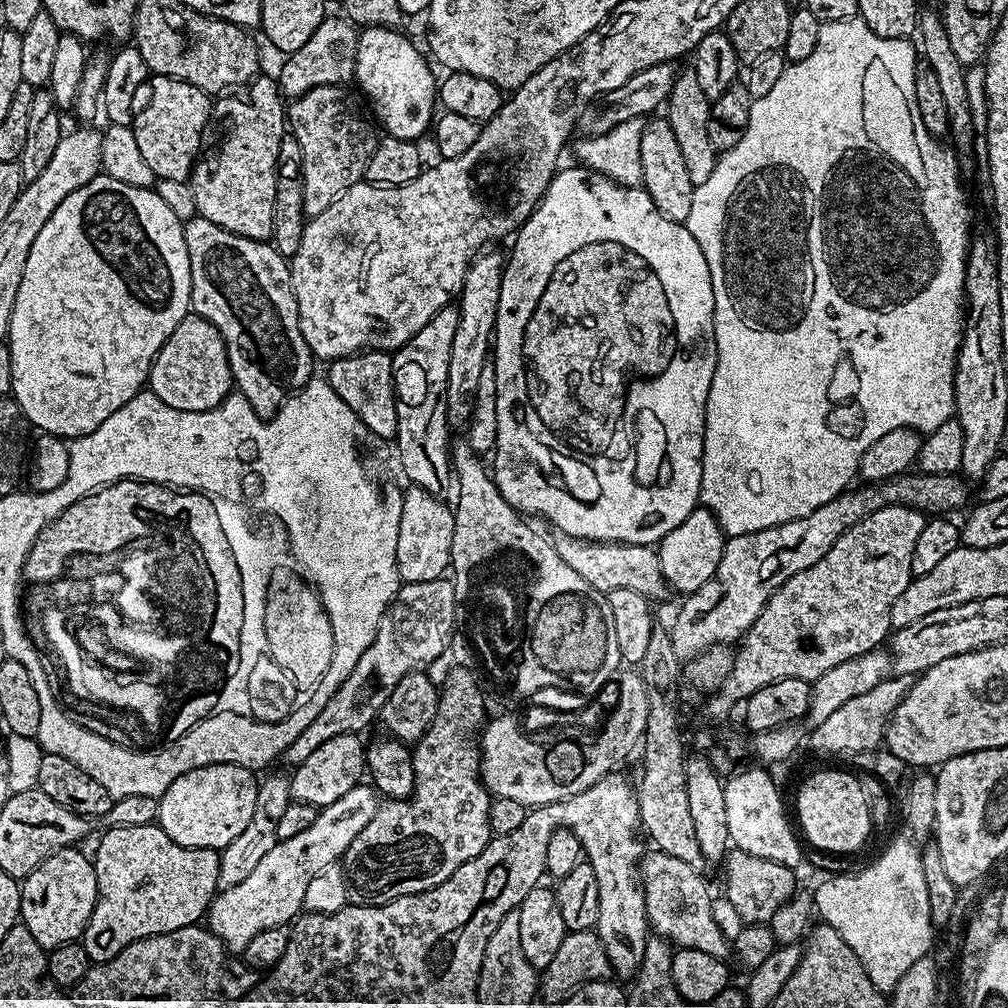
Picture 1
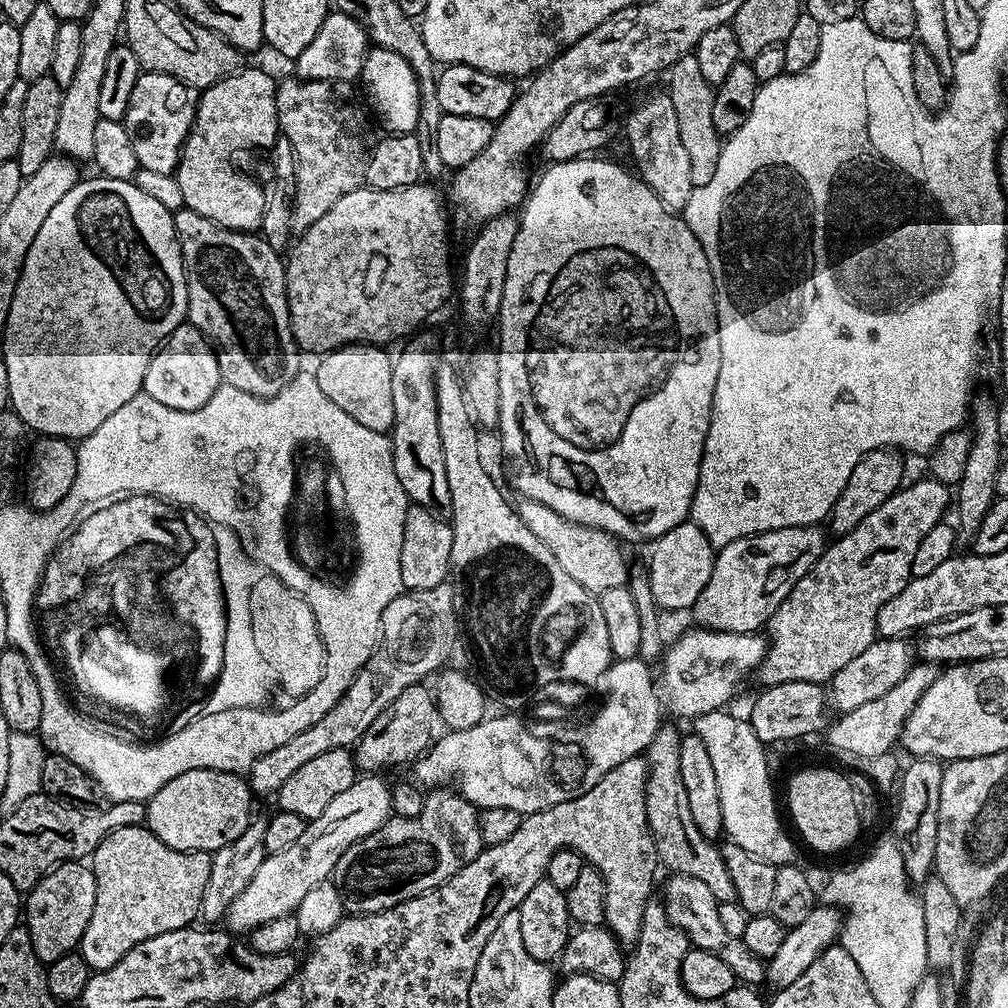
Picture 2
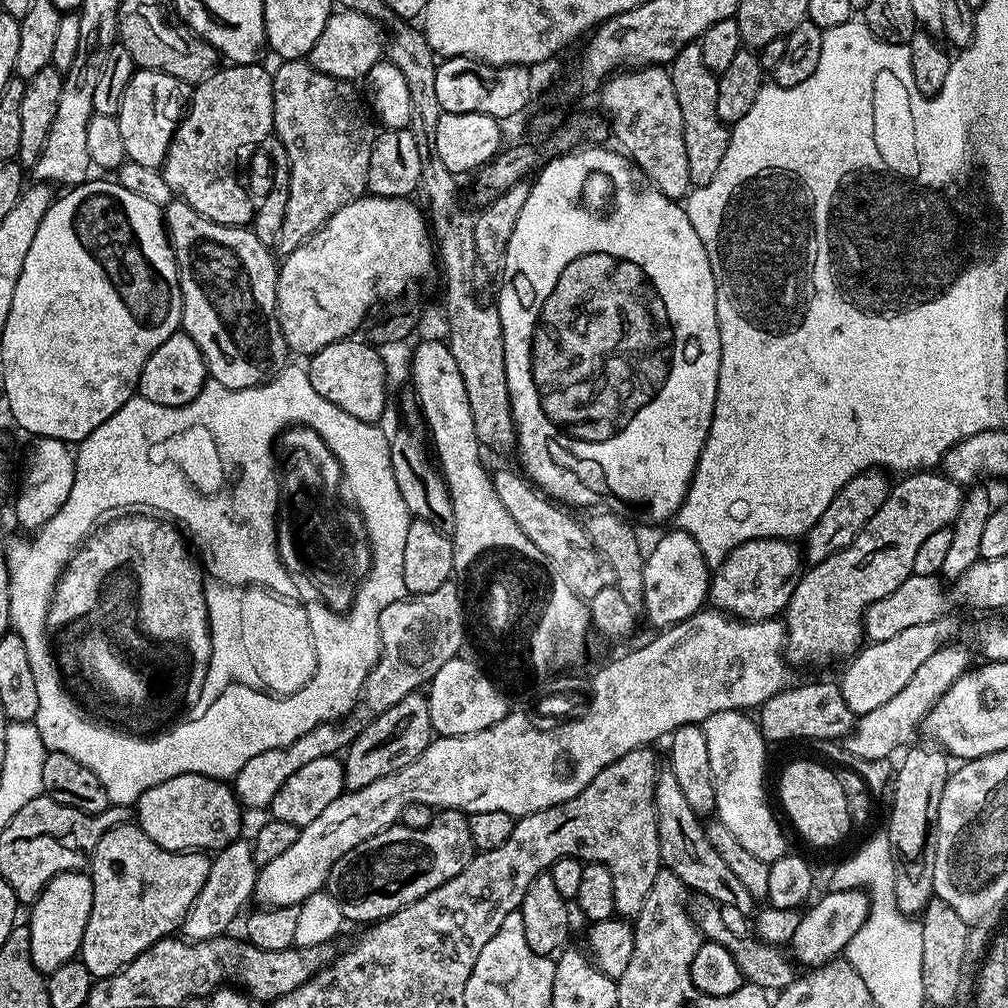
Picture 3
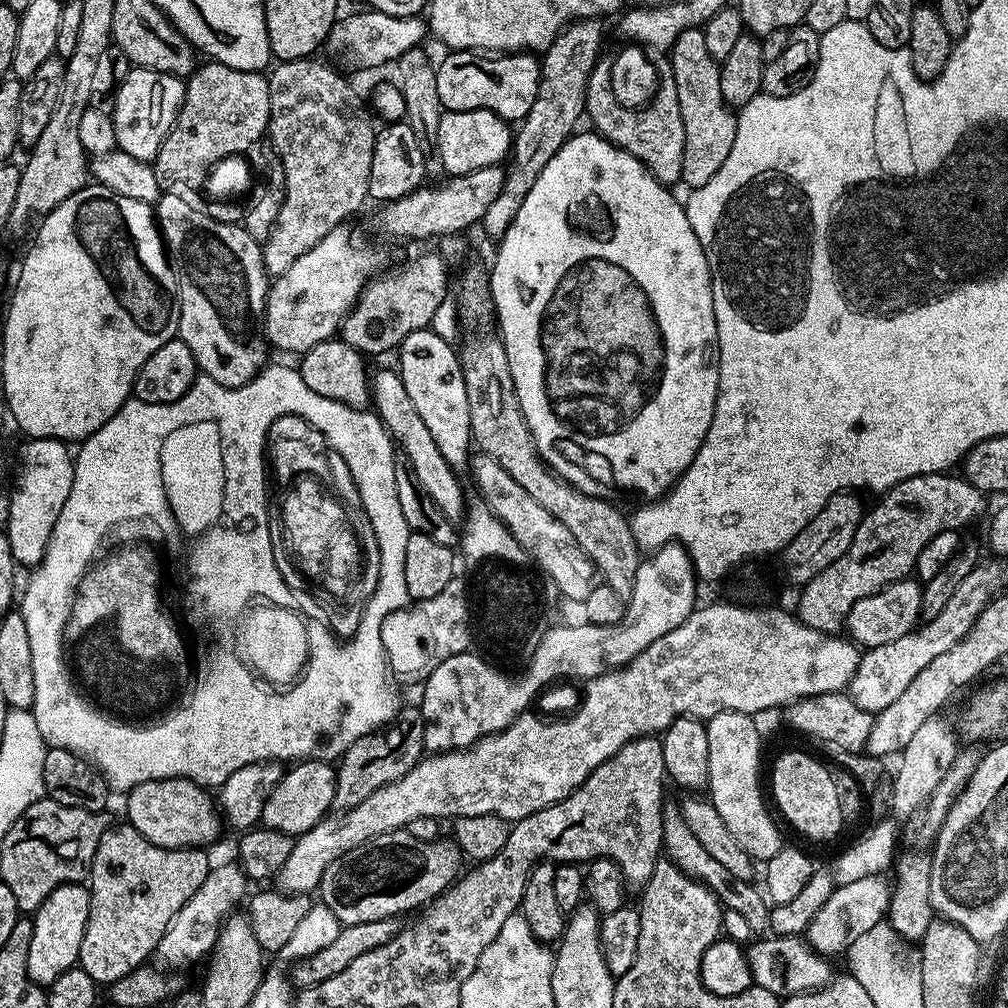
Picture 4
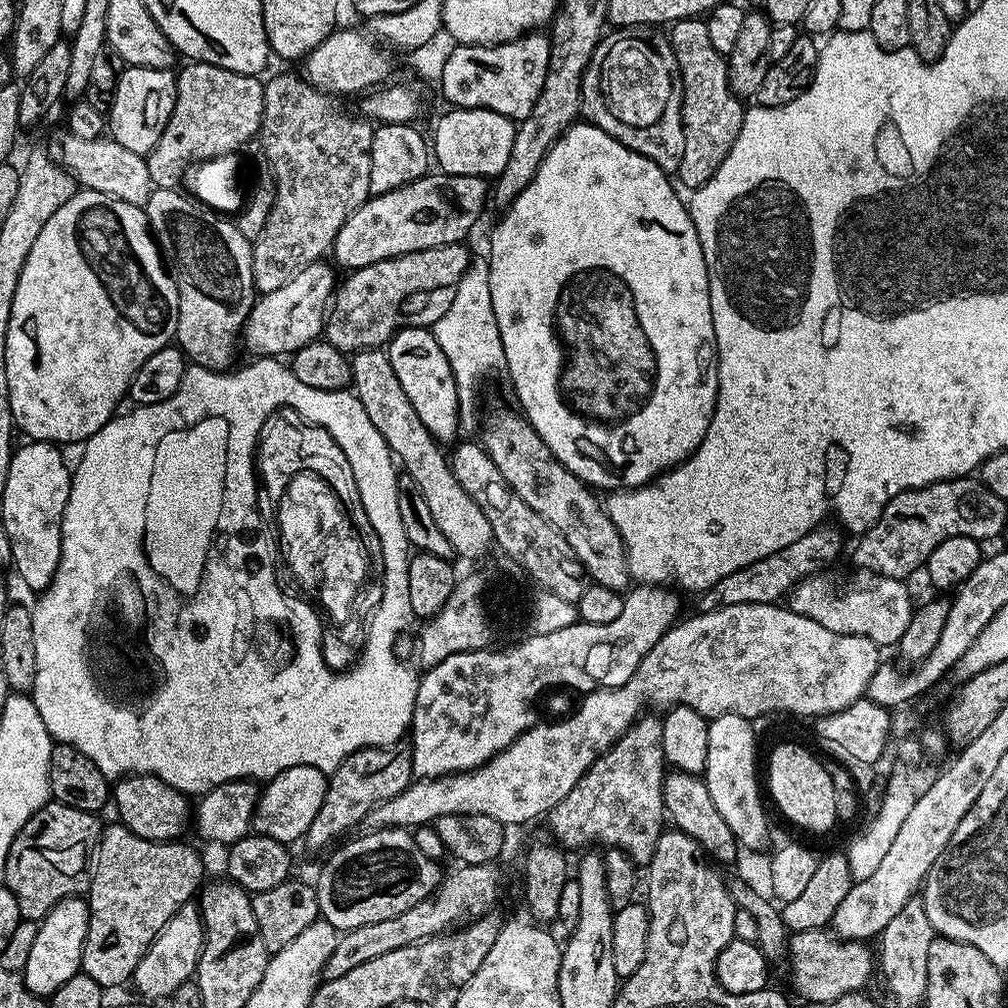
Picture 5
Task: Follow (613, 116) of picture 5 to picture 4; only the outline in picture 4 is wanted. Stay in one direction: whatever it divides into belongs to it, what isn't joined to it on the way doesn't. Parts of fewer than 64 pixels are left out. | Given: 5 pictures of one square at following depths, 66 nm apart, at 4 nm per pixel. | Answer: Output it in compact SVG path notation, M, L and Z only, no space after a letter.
M636 42L625 45L613 56L604 54L596 61L588 79L586 100L612 100L616 108L624 108L624 112L632 112L632 116L644 116L644 112L652 112L652 104L660 100L660 92L664 92L664 80L674 80L672 61L663 51L647 52L644 49L647 47Z

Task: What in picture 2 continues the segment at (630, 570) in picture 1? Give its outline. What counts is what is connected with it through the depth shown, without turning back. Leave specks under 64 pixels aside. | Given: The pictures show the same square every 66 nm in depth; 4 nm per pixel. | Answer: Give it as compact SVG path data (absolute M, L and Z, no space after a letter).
M521 499L518 504L518 511L522 522L530 526L530 534L554 554L558 566L578 582L587 592L599 594L606 590L623 588L628 582L629 561L624 561L620 553L621 545L606 532L599 532L596 528L587 528L584 524L571 524L566 518L548 506L542 506L540 502Z

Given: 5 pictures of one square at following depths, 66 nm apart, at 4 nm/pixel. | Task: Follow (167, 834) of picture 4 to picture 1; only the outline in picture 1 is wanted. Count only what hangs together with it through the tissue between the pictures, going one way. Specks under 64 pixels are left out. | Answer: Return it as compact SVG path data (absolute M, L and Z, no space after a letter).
M237 764L202 766L174 778L158 798L160 809L156 819L162 830L187 848L215 848L222 850L250 826L254 805L258 802L260 780L253 769Z

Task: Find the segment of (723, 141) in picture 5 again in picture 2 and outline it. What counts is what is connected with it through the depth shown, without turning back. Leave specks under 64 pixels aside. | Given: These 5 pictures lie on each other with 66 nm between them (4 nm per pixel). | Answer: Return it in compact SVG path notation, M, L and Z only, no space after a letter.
M695 54L678 58L673 62L667 76L666 94L674 102L674 115L678 117L678 134L682 137L682 147L690 158L692 186L706 186L706 182L714 178L722 147L722 137L714 126L714 86L703 77Z

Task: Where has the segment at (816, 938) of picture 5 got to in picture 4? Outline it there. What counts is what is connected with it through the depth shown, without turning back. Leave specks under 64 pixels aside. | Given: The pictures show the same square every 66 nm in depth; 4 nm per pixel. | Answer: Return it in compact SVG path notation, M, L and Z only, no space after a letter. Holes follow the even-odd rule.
M775 934L756 938L747 945L748 961L752 983L757 988L770 990L778 998L797 996L803 992L816 992L834 979L833 961L827 956L819 956L808 945L803 935L778 936ZM765 939L765 940L764 940Z

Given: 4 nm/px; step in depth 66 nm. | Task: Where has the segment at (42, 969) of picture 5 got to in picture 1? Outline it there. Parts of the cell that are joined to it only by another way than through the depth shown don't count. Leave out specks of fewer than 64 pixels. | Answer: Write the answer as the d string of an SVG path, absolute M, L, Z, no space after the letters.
M76 846L58 850L20 884L20 920L46 950L77 943L96 905L96 866L80 850Z

